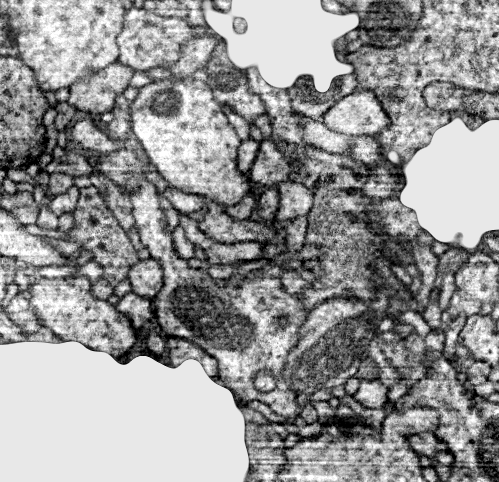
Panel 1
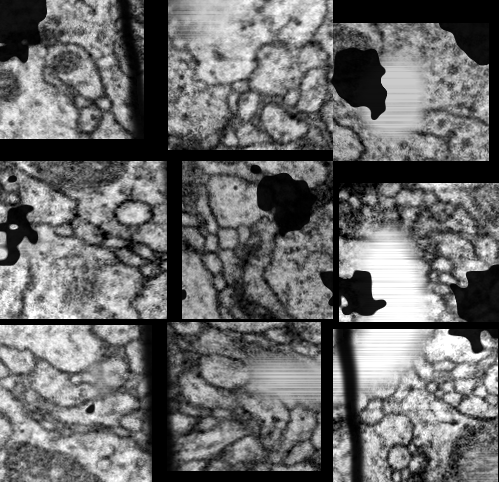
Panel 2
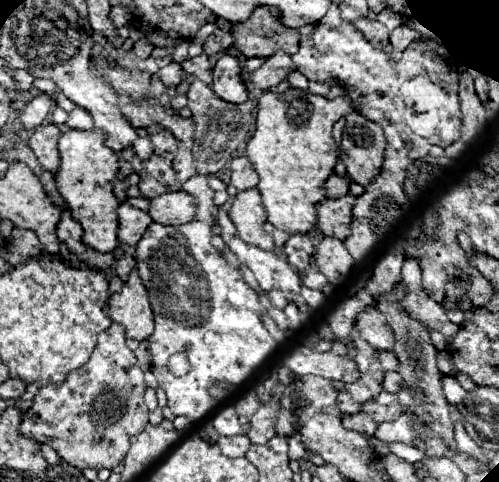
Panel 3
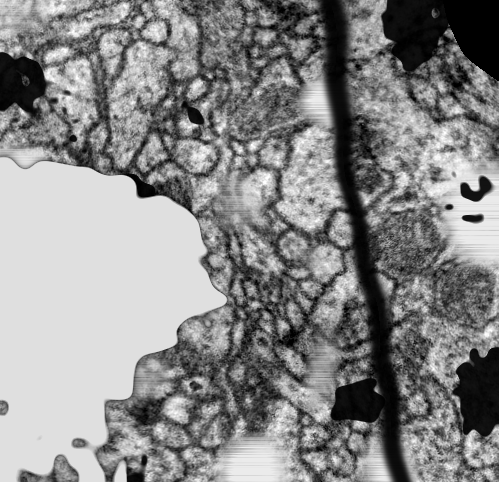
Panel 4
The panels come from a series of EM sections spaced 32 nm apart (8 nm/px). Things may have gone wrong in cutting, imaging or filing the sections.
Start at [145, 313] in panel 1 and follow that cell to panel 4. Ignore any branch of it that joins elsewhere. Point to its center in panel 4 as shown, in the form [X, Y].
[153, 152]

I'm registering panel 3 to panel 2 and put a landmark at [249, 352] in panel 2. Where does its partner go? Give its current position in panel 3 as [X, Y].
[406, 330]

